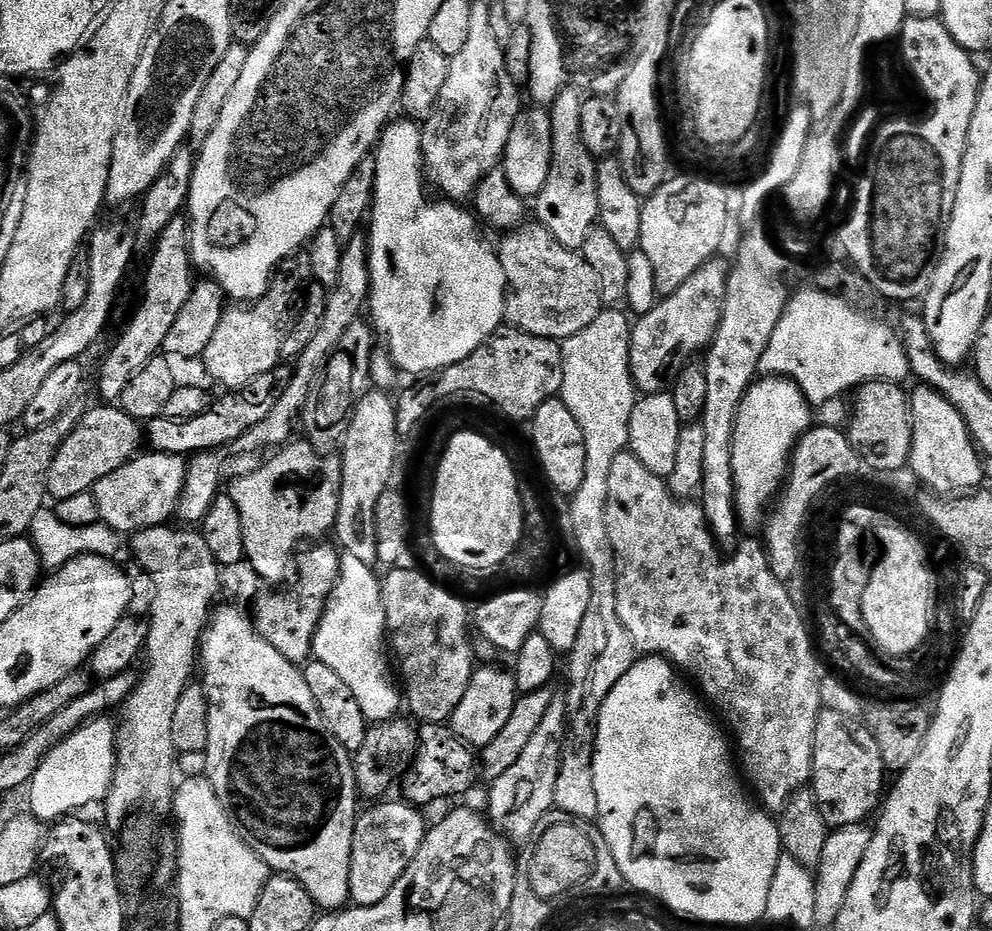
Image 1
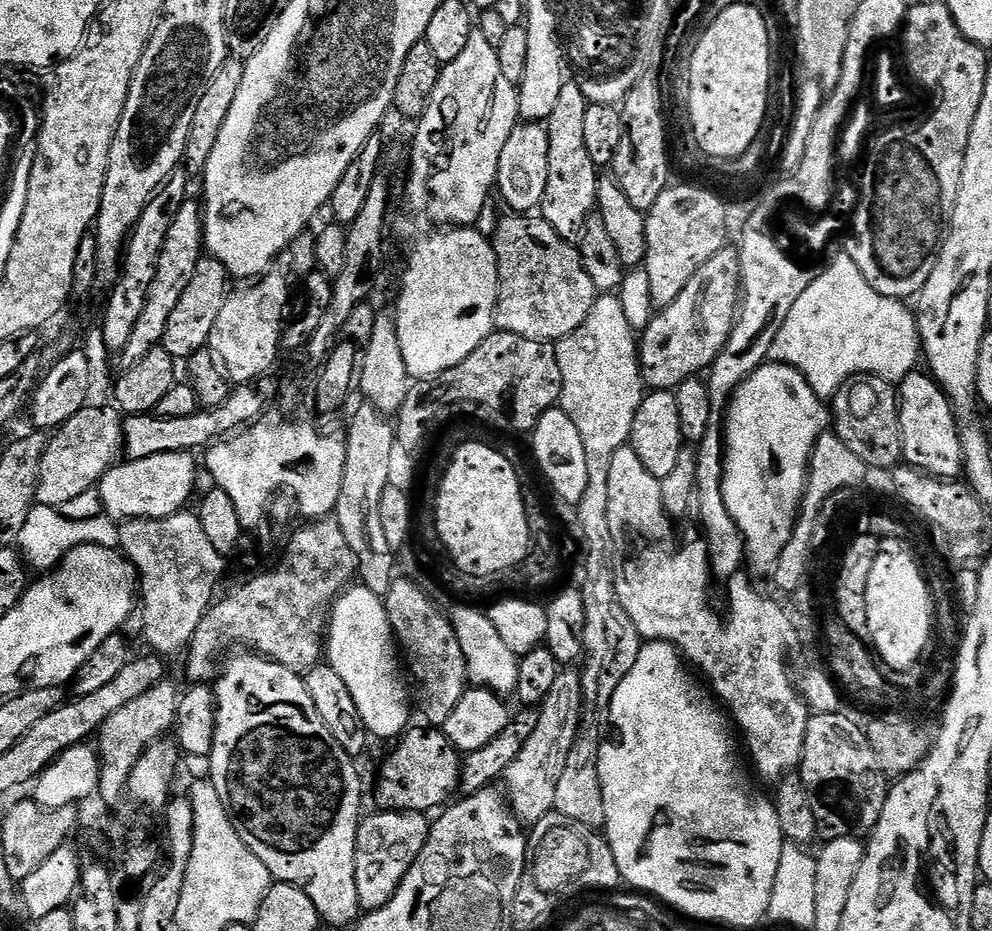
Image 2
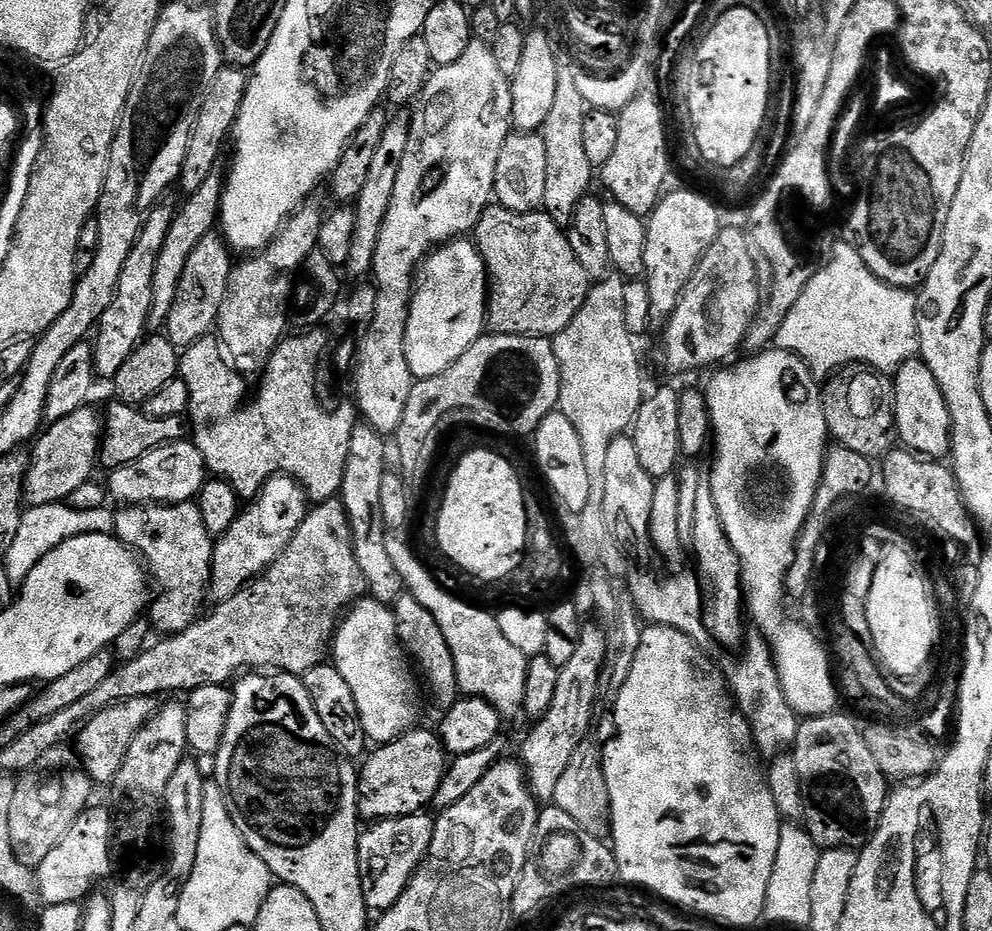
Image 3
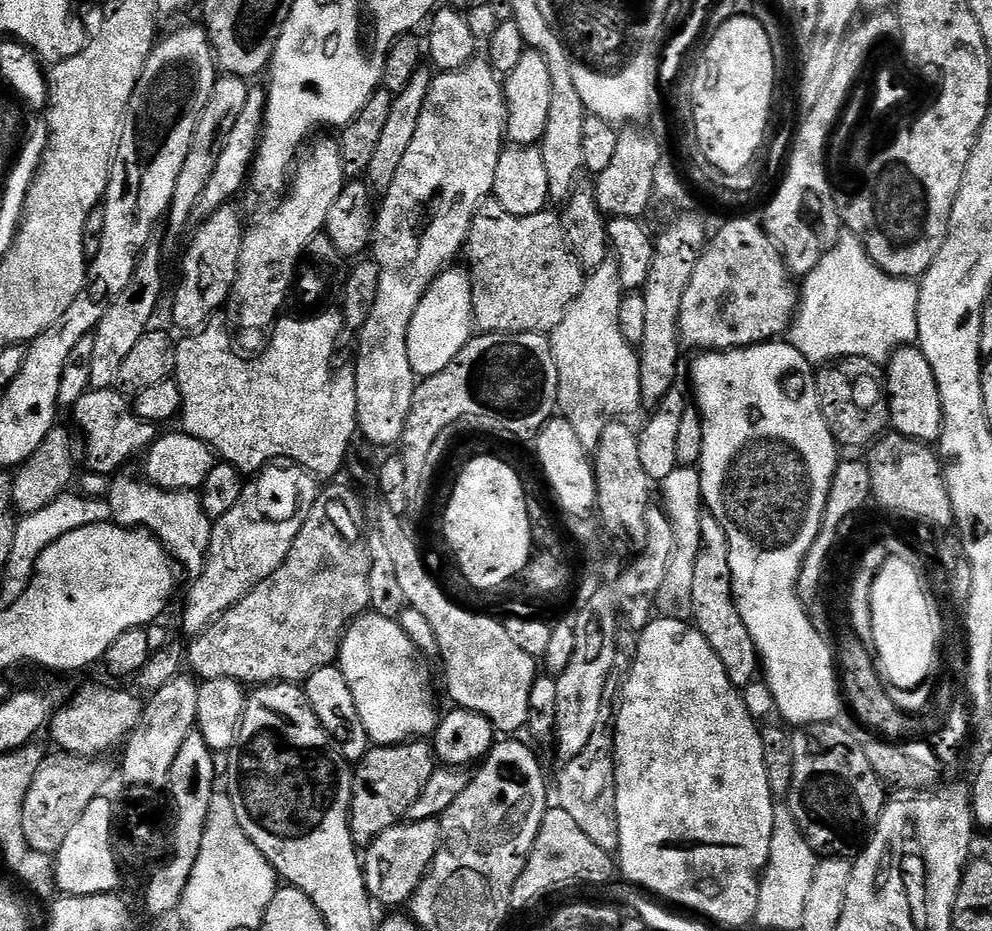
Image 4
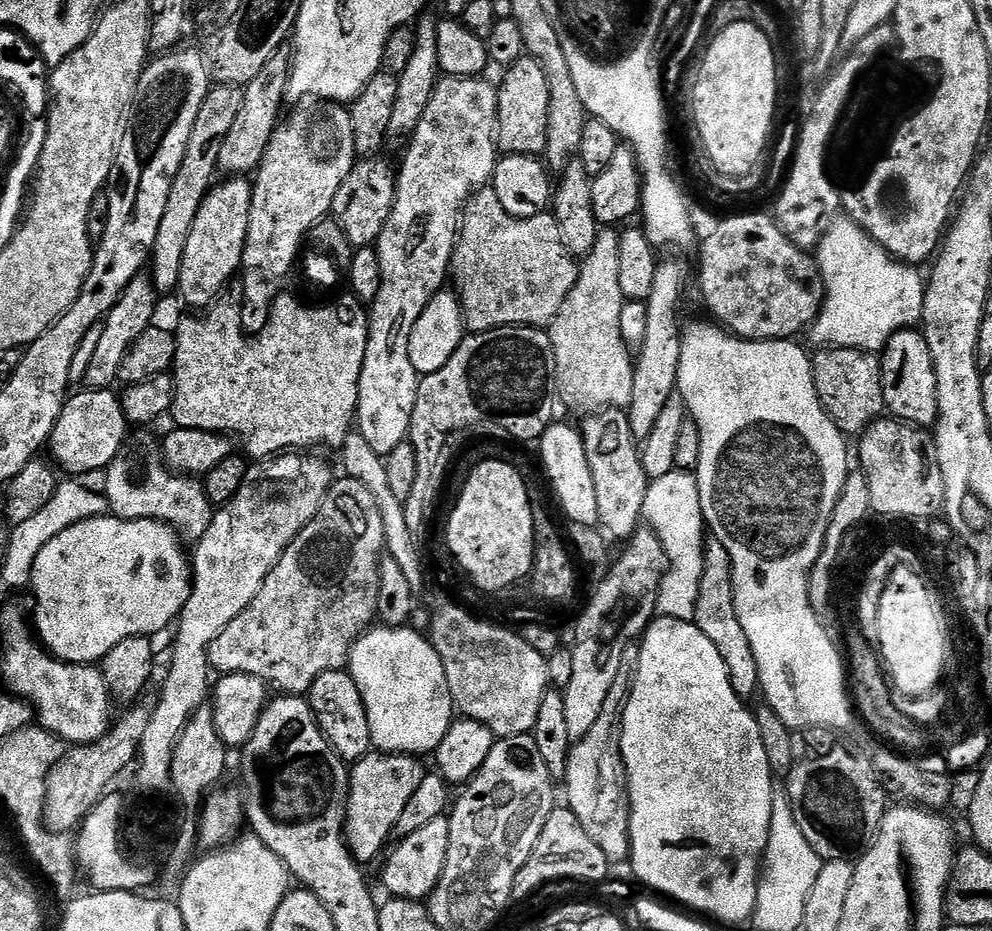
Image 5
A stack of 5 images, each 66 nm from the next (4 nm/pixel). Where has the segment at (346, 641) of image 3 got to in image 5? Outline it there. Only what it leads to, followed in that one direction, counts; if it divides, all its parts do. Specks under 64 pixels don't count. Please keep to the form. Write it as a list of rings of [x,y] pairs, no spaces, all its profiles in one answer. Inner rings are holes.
[[[411,626],[369,627],[368,631],[360,635],[353,644],[346,668],[351,672],[358,686],[358,694],[362,694],[362,702],[366,706],[373,749],[382,752],[402,752],[417,758],[423,757],[425,755],[423,752],[435,753],[442,738],[446,738],[446,730],[450,730],[452,725],[454,705],[442,658],[423,631]]]

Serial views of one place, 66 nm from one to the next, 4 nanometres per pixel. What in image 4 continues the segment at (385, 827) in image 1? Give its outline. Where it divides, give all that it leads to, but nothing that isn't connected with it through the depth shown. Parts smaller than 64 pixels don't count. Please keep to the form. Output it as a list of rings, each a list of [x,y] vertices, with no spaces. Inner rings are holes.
[[[439,820],[401,822],[390,830],[386,830],[377,840],[367,845],[362,856],[364,881],[368,887],[369,896],[375,898],[379,903],[381,900],[388,910],[395,909],[392,908],[395,904],[407,905],[418,890],[420,883],[428,875],[439,845]]]

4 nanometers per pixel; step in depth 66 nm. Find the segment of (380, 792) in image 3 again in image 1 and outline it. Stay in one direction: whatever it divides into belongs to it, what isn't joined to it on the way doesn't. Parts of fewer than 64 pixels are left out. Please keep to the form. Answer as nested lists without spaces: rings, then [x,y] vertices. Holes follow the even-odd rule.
[[[424,724],[419,729],[420,747],[402,777],[403,799],[413,806],[425,806],[435,800],[448,800],[468,792],[478,780],[478,756],[464,741],[457,738],[448,724]]]

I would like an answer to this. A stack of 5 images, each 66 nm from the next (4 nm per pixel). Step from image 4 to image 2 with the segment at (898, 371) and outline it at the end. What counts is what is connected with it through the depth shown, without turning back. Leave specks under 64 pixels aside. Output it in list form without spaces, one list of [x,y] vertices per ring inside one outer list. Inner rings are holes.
[[[923,371],[911,372],[898,385],[900,433],[904,451],[902,460],[905,465],[952,482],[961,475],[964,467],[960,435],[956,429],[956,413],[947,394],[940,389],[940,385],[927,371]]]

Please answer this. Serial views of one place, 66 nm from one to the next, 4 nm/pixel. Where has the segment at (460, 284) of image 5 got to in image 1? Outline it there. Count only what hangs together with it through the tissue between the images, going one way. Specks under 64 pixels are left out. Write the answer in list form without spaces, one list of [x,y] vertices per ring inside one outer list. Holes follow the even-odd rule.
[[[536,222],[525,223],[501,240],[504,241],[498,244],[498,255],[508,279],[504,314],[515,331],[563,342],[598,318],[602,311],[600,279],[579,251],[559,244]]]

